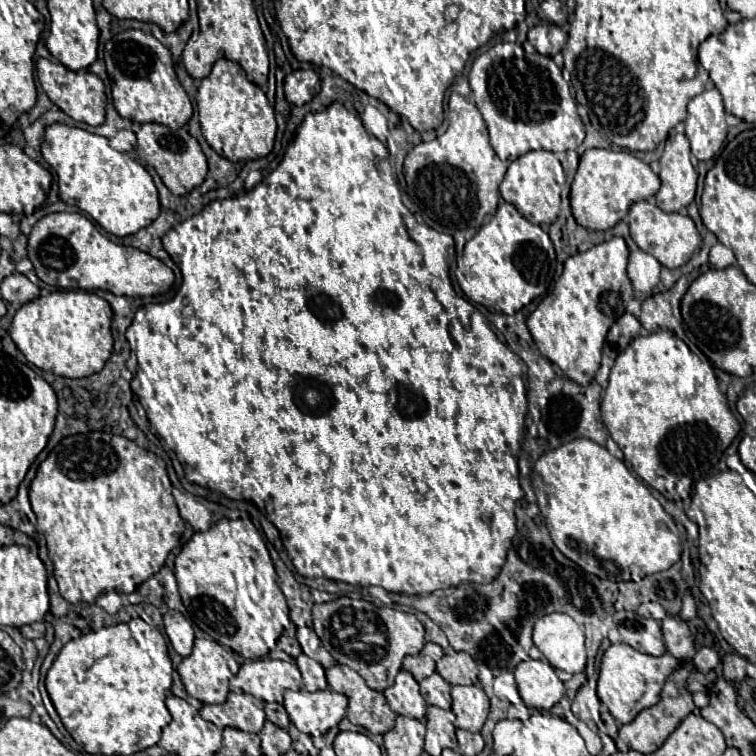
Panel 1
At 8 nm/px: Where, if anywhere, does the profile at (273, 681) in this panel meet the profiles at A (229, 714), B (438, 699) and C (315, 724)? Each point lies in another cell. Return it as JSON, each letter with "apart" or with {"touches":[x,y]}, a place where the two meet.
{"A":{"touches":[248,694]},"B":"apart","C":{"touches":[290,690]}}

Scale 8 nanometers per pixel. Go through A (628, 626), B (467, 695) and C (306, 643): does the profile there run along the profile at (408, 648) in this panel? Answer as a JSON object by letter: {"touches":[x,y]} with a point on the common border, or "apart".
{"A":"apart","B":"apart","C":{"touches":[324,646]}}

